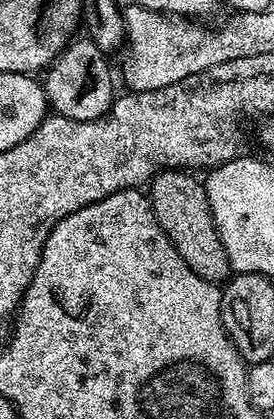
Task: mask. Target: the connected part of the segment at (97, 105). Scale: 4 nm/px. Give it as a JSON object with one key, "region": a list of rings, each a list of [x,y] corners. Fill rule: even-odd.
{"region":[[[74,40],[50,63],[44,74],[44,89],[49,109],[68,120],[96,120],[103,118],[114,104],[116,89],[110,75],[107,55],[95,42]]]}

